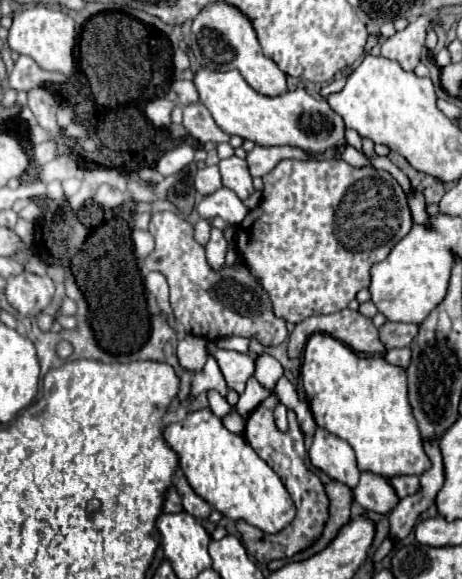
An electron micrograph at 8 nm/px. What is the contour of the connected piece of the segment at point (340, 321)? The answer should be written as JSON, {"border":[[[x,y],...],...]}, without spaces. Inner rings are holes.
{"border":[[[342,309],[338,313],[332,313],[332,315],[314,315],[314,317],[308,317],[304,319],[302,323],[298,323],[294,327],[294,331],[290,333],[290,339],[288,339],[288,357],[290,359],[298,359],[304,351],[304,345],[308,341],[308,337],[312,333],[326,333],[338,341],[342,341],[346,347],[350,347],[356,355],[362,355],[362,357],[370,357],[370,355],[386,355],[386,345],[382,343],[380,339],[380,333],[376,329],[376,325],[372,323],[370,317],[362,315],[360,311],[352,311],[352,309]]]}

